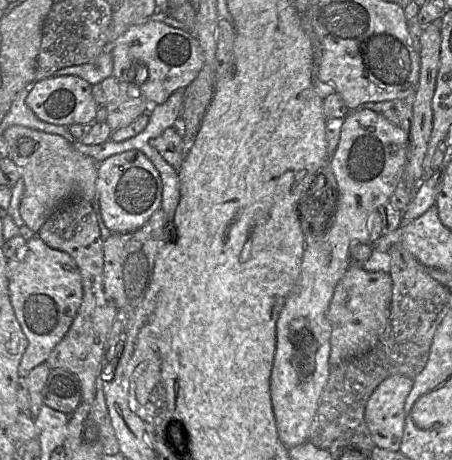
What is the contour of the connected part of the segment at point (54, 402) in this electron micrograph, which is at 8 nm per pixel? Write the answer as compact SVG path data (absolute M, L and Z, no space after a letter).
M51 369L42 390L42 396L44 405L70 416L81 403L79 379L67 369Z

